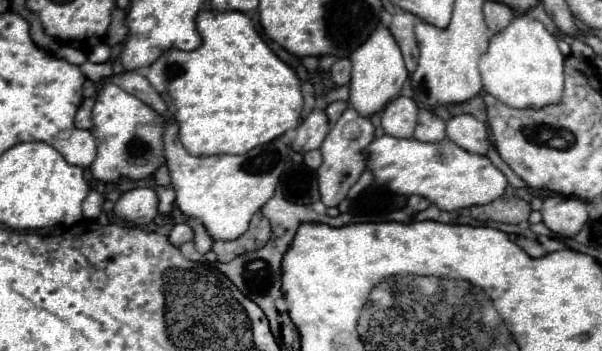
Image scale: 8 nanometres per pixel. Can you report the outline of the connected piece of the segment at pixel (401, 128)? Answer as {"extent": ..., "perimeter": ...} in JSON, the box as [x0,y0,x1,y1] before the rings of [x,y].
{"extent":[382,98,418,138],"perimeter":[[[410,98],[392,100],[382,112],[382,128],[396,138],[412,138],[418,124],[418,108]]]}

